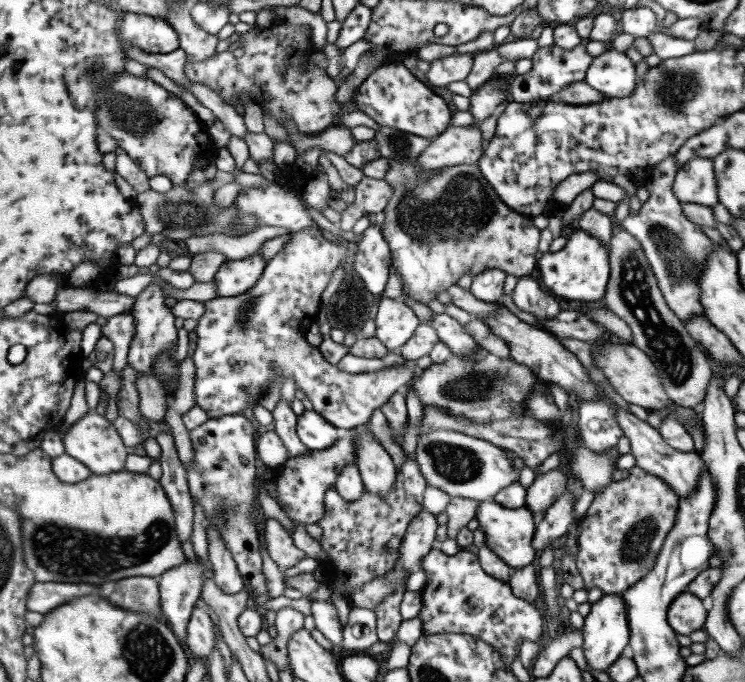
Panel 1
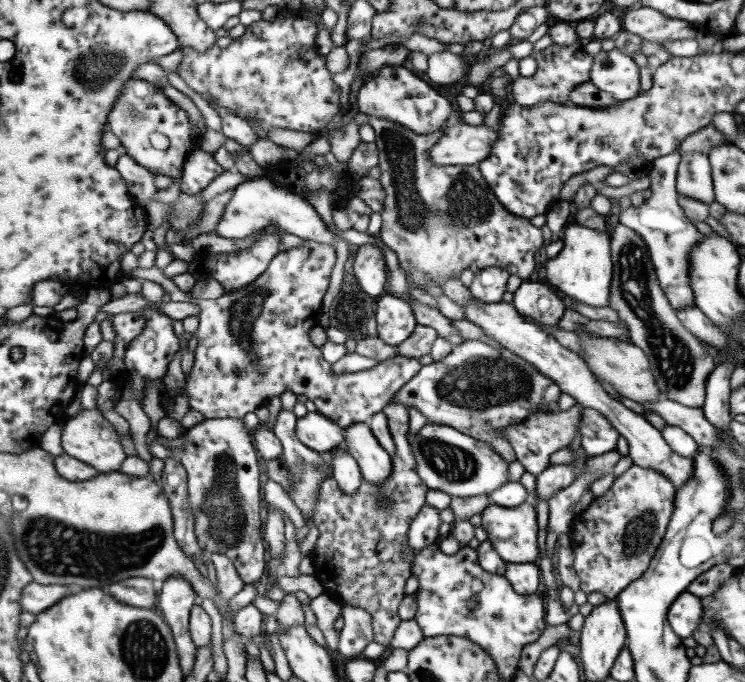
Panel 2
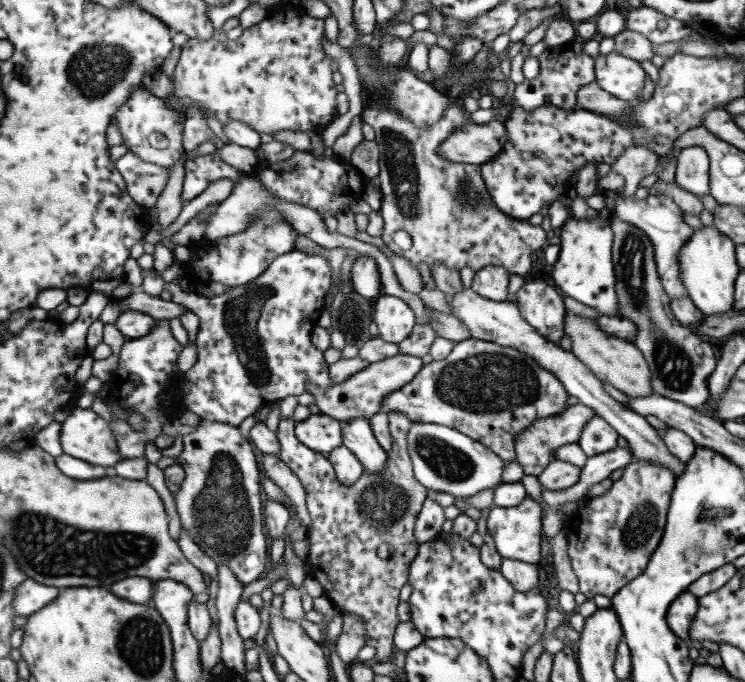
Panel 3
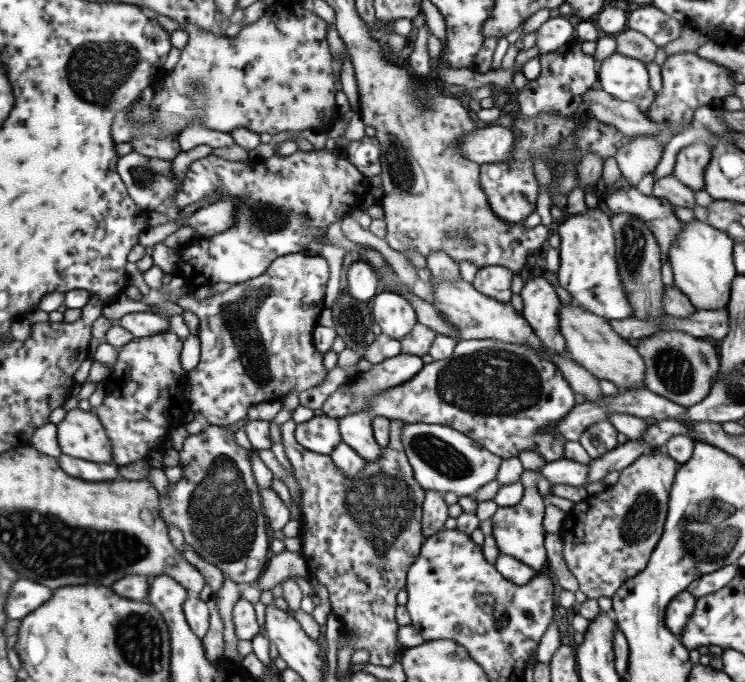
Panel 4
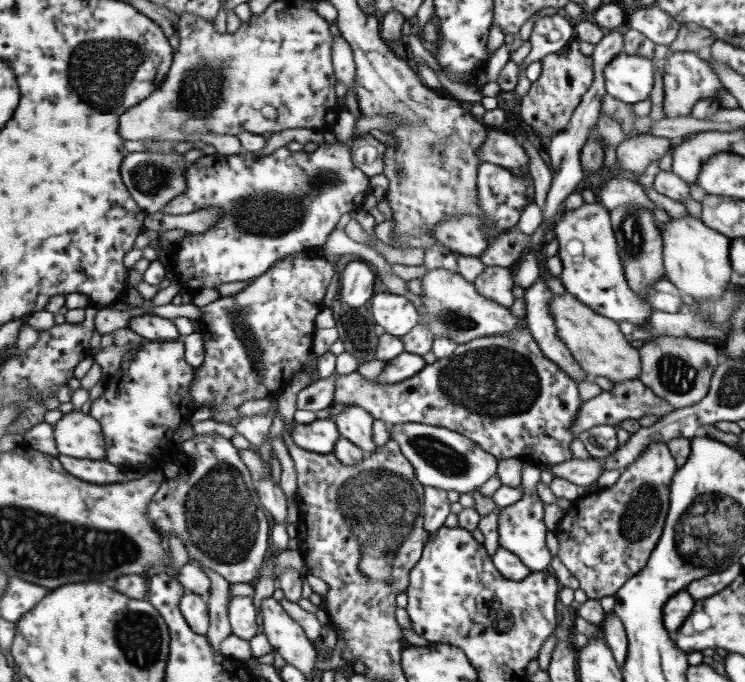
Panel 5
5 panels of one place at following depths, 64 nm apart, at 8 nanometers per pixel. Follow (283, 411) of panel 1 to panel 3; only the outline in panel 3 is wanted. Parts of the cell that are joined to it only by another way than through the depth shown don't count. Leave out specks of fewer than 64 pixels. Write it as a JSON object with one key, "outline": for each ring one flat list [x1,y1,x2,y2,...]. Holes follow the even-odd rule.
{"outline":[[389,412,389,432,393,438,391,452,387,452,387,466,379,474,369,474,365,472,353,486,343,486,335,478,335,470,331,466,329,456,315,452,307,444,303,444,297,436,297,422,293,418,281,420,281,426,277,430,277,436,281,440,281,458,293,468,293,472,301,478,301,482,307,488,307,506,309,506,309,516,311,516,311,528,307,532,309,540,309,574,315,578,325,594,331,598,333,606,339,608,341,614,355,614,365,622,365,646,375,648,375,658,379,664,391,660,395,652,395,628,399,624,397,618,397,606,399,606,399,590,407,584,407,572,417,556,419,544,415,542,413,530,415,530,415,520,417,514,423,508,423,502,427,498,427,488,419,484,413,476,413,466,411,458,407,452,407,432,413,426,413,422,403,416,401,412]]}

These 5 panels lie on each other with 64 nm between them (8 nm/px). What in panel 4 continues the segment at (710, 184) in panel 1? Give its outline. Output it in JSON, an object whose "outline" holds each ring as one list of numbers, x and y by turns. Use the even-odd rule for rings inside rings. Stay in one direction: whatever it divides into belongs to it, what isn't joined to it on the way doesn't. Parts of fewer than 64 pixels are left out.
{"outline":[[691,144,677,152,673,178,691,188,693,192,703,190,703,172,711,160,711,144]]}

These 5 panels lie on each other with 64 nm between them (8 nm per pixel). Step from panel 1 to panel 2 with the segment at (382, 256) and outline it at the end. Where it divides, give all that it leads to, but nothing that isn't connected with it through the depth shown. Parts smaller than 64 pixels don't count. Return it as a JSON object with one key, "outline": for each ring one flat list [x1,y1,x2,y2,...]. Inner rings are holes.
{"outline":[[359,246,353,262,353,274,359,288,375,300,385,292,385,268,387,264,383,262,383,254,377,246]]}

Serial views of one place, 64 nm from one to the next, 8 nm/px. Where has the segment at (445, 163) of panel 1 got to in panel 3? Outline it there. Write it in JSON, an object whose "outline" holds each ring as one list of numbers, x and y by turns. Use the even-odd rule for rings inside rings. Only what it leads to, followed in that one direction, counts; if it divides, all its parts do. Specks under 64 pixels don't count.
{"outline":[[491,120,483,126,465,124,449,134,449,138,437,148,437,156,445,162,481,166,493,160,505,142,507,132,501,122]]}

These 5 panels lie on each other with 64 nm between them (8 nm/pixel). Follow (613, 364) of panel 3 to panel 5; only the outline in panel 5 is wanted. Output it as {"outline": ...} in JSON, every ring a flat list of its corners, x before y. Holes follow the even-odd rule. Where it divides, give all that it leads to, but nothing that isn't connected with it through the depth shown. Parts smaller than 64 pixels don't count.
{"outline":[[567,292,563,296,555,296,555,294,551,296,549,312,555,324,557,336,563,340,573,360,587,372,589,378,605,376,611,382,625,382,625,380,635,380,641,376,643,370,641,370,637,344,623,338,617,322,597,312,591,312,587,306,579,304,579,300,575,300,573,294,567,294]]}

